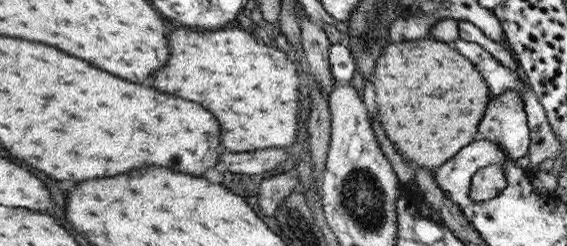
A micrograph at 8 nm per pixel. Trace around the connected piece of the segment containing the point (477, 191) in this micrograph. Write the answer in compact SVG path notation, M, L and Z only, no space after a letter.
M491 164L477 171L472 181L472 198L485 201L496 198L507 189L508 178L501 164Z

